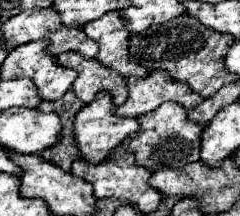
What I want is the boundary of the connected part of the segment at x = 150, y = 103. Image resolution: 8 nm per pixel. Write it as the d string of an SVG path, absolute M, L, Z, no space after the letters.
M153 70L147 78L129 78L127 84L129 84L129 98L123 106L115 108L117 116L137 118L141 114L159 108L159 104L167 100L179 102L181 106L191 110L205 100L197 92L191 92L187 84L173 80L163 70Z

